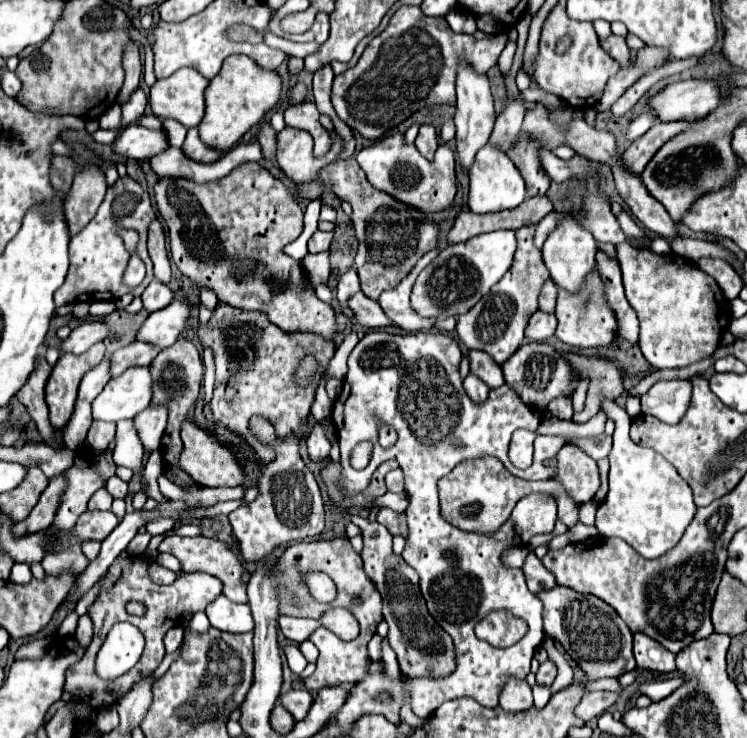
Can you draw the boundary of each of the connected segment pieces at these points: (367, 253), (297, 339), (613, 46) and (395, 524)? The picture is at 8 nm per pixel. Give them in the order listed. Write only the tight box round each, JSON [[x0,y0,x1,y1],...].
[[297,157,437,299],[197,303,335,464],[599,33,631,67],[377,509,409,539]]

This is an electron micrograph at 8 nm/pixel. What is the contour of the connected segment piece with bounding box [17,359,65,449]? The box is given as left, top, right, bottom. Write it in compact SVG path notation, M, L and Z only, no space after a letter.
M37 359L37 367L33 371L33 375L29 377L29 383L25 383L25 387L21 387L21 391L17 393L17 399L27 407L31 419L35 421L43 441L55 449L63 449L63 441L55 441L55 433L57 429L49 423L49 411L47 411L47 403L45 403L45 383L49 379L51 367L45 359Z

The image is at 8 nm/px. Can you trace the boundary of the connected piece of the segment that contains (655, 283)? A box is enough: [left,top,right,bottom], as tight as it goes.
[615,243,731,369]

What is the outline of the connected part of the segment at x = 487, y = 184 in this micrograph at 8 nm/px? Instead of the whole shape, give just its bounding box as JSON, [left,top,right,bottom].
[467,147,525,213]

